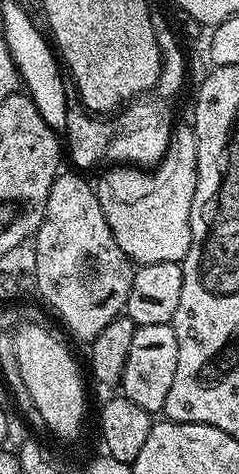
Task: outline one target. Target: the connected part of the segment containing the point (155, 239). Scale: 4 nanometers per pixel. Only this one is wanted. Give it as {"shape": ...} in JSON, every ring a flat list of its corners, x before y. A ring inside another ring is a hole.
{"shape":[[190,123,179,126,172,131,167,153,155,167,148,170,146,167,111,166,99,184,94,185,95,197,101,202,101,214,105,214,105,222,109,222,117,246,121,246,128,260,139,266,153,262,178,264,186,258,191,245,191,207,197,190,197,142]]}

